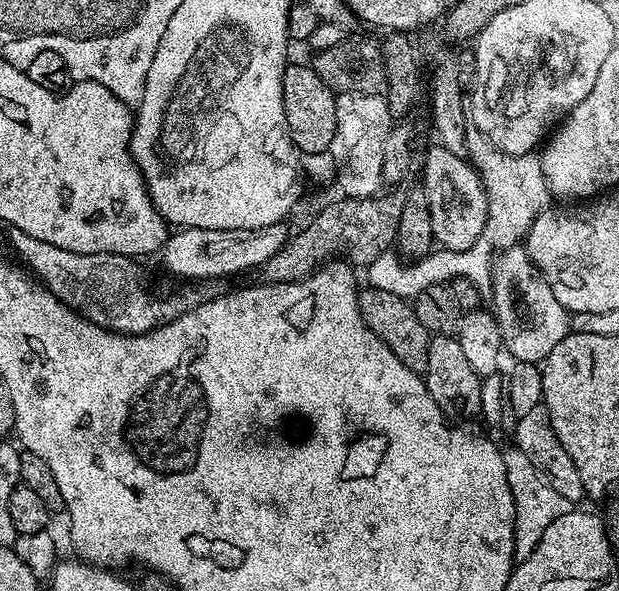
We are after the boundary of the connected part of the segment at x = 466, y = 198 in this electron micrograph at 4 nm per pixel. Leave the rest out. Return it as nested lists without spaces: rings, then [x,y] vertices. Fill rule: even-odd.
[[[432,144],[433,147],[427,153],[427,158],[423,161],[423,178],[421,184],[429,195],[429,211],[433,215],[433,235],[436,242],[442,248],[449,251],[464,252],[467,248],[473,247],[477,237],[482,234],[487,219],[487,189],[478,170],[474,165],[468,163],[463,157],[453,155],[441,144]]]

